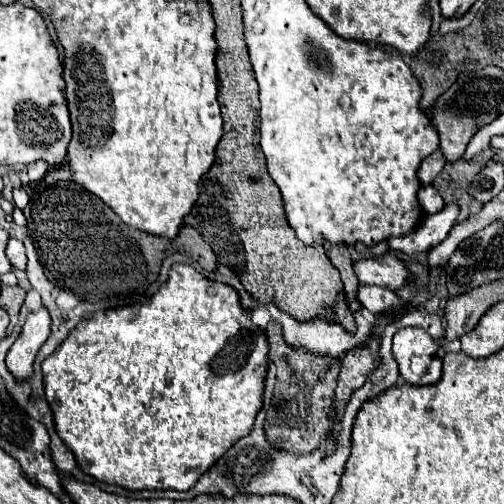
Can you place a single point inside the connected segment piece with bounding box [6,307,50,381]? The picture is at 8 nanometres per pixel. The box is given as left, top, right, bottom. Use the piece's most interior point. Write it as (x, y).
(20, 360)

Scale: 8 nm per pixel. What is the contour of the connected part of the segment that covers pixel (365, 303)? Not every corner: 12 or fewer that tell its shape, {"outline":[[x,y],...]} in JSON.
{"outline":[[360,285],[356,299],[374,315],[400,311],[406,303],[394,291]]}

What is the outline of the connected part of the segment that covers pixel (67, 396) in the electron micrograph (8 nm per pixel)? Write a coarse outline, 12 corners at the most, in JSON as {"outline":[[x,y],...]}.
{"outline":[[172,265],[42,363],[80,469],[192,489],[262,409],[238,291]]}

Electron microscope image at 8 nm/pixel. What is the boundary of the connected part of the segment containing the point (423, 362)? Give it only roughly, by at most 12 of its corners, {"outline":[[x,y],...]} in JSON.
{"outline":[[424,329],[394,335],[394,359],[412,385],[442,375],[444,347]]}

